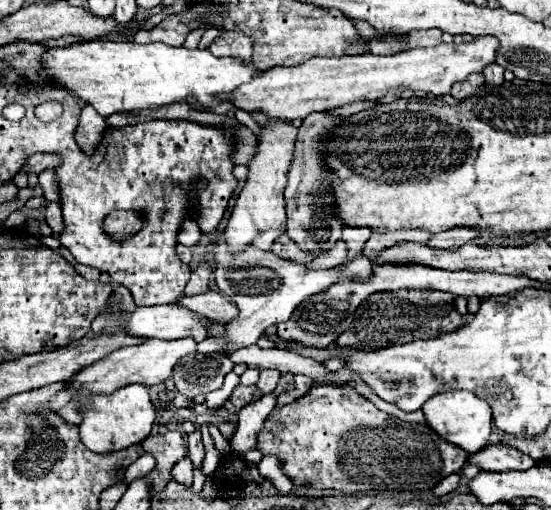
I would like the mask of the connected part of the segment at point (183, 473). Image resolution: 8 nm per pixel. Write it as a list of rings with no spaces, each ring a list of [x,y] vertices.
[[[188,457],[180,460],[174,468],[172,468],[174,478],[178,478],[184,484],[192,484],[193,482],[193,465]]]

